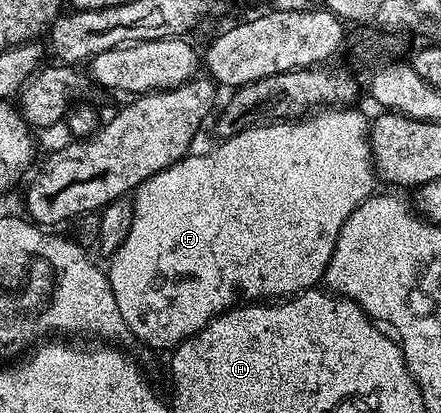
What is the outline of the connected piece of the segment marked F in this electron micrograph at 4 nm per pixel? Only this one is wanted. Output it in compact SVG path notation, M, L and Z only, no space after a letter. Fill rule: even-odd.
M351 106L320 109L311 117L273 121L259 127L251 127L234 137L217 142L217 147L205 155L188 154L186 158L170 165L170 169L154 173L154 177L150 177L136 188L130 233L115 255L111 256L109 263L112 264L107 264L106 274L114 289L114 301L118 301L118 313L122 313L122 321L126 321L133 336L136 334L148 346L145 348L175 349L183 339L196 335L210 320L217 319L231 307L249 301L279 301L285 297L299 295L302 291L311 291L323 280L330 265L330 257L334 253L334 245L338 241L338 233L342 225L346 225L346 217L350 217L350 213L354 213L358 204L373 194L375 187L372 186L378 183L372 162L369 116L352 110L356 109Z

